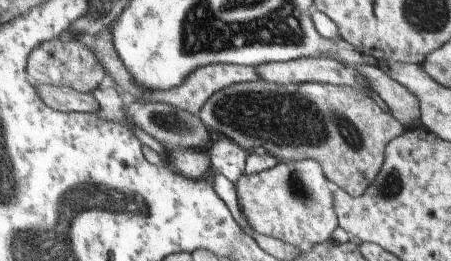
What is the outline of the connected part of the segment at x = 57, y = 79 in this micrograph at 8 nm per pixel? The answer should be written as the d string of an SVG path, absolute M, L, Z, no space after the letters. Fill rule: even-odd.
M54 38L39 44L29 52L25 72L34 83L54 87L67 87L80 93L91 93L104 76L101 64L89 48L78 40Z

